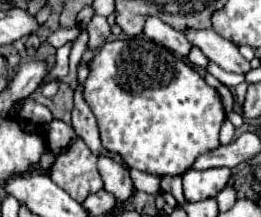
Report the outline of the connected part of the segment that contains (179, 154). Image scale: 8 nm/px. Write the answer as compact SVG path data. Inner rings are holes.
M133 37L127 41L107 41L89 61L89 77L83 83L83 97L97 117L101 141L107 149L119 153L129 167L151 175L183 175L195 163L195 159L207 151L217 149L219 131L227 117L221 97L215 87L207 85L205 79L183 59L175 57L173 51Z

